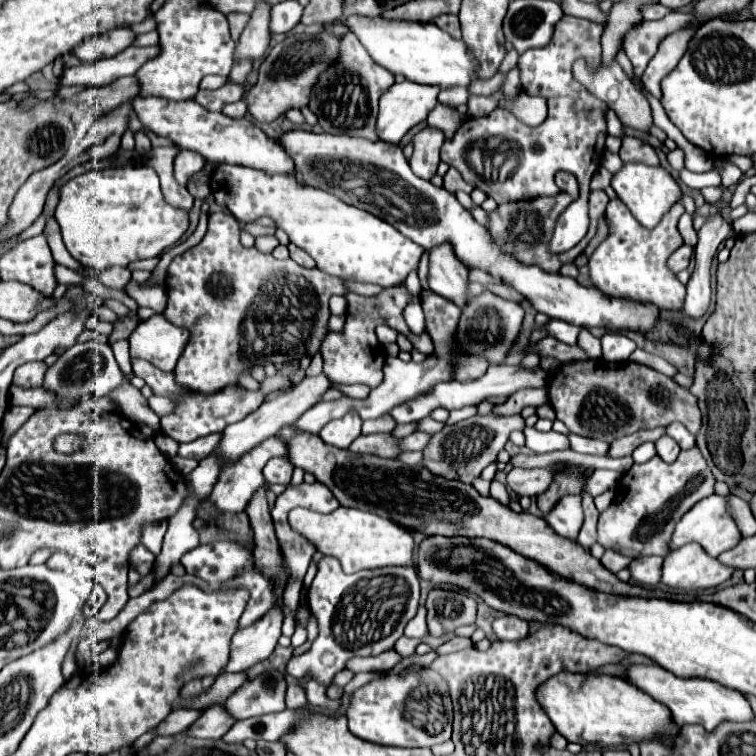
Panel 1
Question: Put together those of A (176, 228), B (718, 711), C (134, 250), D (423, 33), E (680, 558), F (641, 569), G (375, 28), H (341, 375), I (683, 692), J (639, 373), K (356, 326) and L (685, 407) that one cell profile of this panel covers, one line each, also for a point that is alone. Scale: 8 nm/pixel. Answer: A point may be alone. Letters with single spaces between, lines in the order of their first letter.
A C
B I
D G
E
F
H K
J L

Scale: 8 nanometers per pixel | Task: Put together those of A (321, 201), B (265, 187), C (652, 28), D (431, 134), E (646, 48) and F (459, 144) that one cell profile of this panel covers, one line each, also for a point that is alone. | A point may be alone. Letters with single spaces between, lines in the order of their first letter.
A B
C E
D
F

